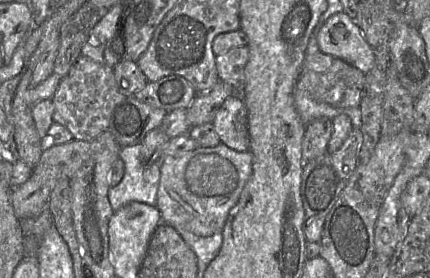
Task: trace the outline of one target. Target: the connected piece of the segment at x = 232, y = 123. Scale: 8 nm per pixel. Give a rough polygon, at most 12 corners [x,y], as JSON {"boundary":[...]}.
{"boundary":[[239,94],[211,123],[220,143],[249,151],[248,112]]}

